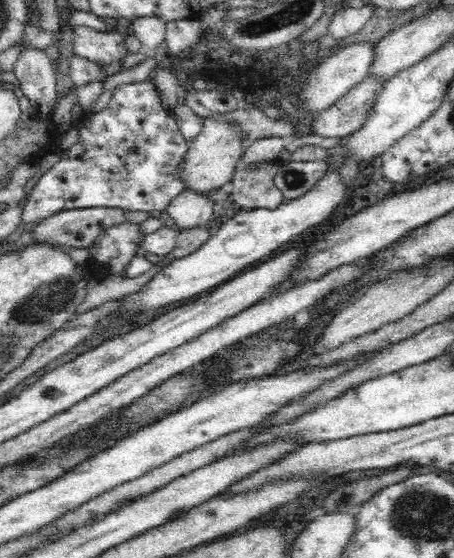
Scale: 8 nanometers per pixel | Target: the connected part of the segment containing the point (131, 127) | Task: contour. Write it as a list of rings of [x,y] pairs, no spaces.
[[[151,78],[119,84],[106,108],[91,113],[85,120],[80,119],[76,123],[79,132],[76,143],[65,151],[62,150],[58,163],[40,176],[30,192],[24,191],[26,199],[21,222],[36,224],[52,214],[74,208],[106,207],[146,212],[158,210],[164,213],[166,204],[185,190],[183,181],[175,176],[175,172],[183,162],[189,144],[182,137],[172,111],[166,113],[162,109],[157,86]]]

